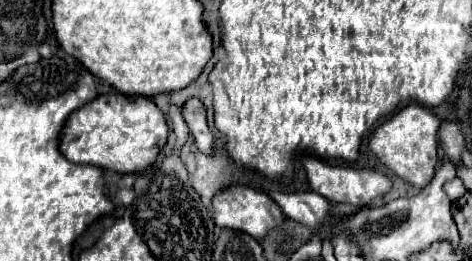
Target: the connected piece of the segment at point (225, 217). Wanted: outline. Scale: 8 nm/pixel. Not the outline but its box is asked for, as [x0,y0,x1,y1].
[213,185,283,241]

